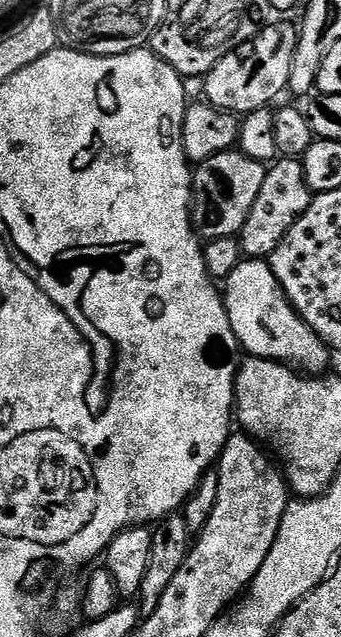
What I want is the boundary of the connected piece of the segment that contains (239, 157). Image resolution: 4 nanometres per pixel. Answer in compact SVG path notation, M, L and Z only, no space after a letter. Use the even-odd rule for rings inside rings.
M237 149L216 153L216 157L208 157L208 161L193 168L194 195L190 199L190 222L203 240L237 236L241 232L244 221L248 221L252 213L252 205L256 205L256 196L260 194L260 185L264 185L267 170L267 164L252 161L252 157Z

